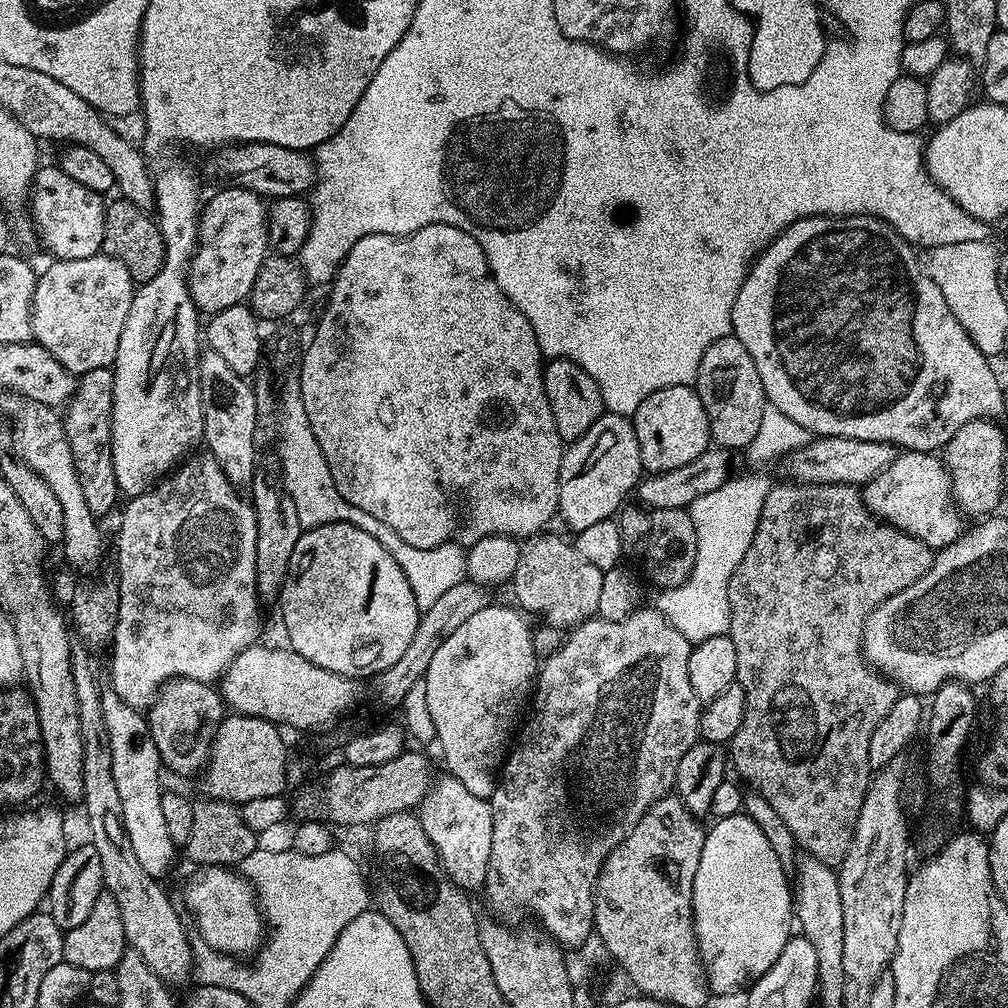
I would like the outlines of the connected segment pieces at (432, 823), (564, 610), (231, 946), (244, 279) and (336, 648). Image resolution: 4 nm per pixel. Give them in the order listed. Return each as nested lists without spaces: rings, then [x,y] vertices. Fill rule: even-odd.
[[[450,774],[437,779],[418,805],[418,815],[426,838],[434,846],[444,875],[458,888],[479,889],[484,883],[490,862],[490,834],[492,833],[492,806],[488,800],[470,794],[458,778]]]
[[[537,533],[521,545],[510,587],[525,613],[542,616],[551,627],[573,628],[597,615],[604,570],[582,558],[575,543],[550,533]]]
[[[200,866],[195,871],[184,888],[184,904],[200,931],[199,939],[233,958],[255,953],[266,935],[266,925],[251,884],[228,866]]]
[[[221,187],[212,197],[207,197],[198,217],[198,243],[192,254],[192,263],[186,269],[190,298],[201,313],[211,314],[226,310],[226,306],[243,304],[252,295],[254,278],[264,257],[269,255],[268,247],[268,210],[265,201],[250,190]]]
[[[346,522],[301,531],[298,546],[294,546],[294,554],[290,554],[279,608],[284,619],[284,632],[288,635],[287,643],[293,652],[302,654],[302,658],[314,666],[353,678],[372,678],[394,666],[394,662],[402,658],[406,646],[410,646],[410,638],[414,638],[414,630],[418,630],[421,614],[414,602],[414,590],[410,590],[402,566],[394,562],[390,550],[386,550],[378,538],[370,538],[366,530],[358,530],[358,526]]]

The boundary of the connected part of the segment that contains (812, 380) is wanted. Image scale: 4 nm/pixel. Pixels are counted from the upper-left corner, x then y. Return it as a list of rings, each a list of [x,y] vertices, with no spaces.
[[[808,216],[805,220],[794,222],[789,228],[784,229],[771,244],[767,245],[751,261],[742,286],[738,290],[738,298],[734,302],[732,332],[740,339],[742,346],[746,346],[746,350],[750,350],[750,358],[754,358],[754,366],[758,366],[758,378],[762,378],[767,403],[772,404],[778,410],[782,410],[782,414],[786,414],[786,418],[794,418],[794,422],[798,422],[798,426],[802,426],[808,433],[815,434],[817,437],[849,436],[850,438],[869,440],[870,442],[886,442],[900,450],[935,453],[937,450],[943,449],[944,445],[950,442],[950,438],[954,438],[954,434],[958,434],[958,430],[962,430],[962,426],[966,426],[966,422],[988,417],[1000,418],[1000,415],[1004,412],[1004,392],[1000,389],[1000,380],[996,377],[995,370],[988,365],[991,364],[989,357],[980,352],[978,346],[968,336],[967,330],[959,324],[958,318],[951,313],[950,307],[947,306],[938,286],[923,272],[912,245],[905,242],[890,225],[882,220],[877,220],[875,216]]]

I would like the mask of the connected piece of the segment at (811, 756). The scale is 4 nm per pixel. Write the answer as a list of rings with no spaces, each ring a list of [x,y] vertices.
[[[787,482],[769,487],[766,502],[762,502],[762,514],[758,518],[758,526],[746,554],[742,554],[742,562],[734,570],[728,583],[728,601],[730,602],[730,626],[727,635],[734,642],[734,650],[738,654],[735,683],[742,686],[746,694],[746,714],[742,718],[742,726],[738,726],[738,734],[730,742],[730,764],[741,776],[751,791],[762,794],[774,811],[786,822],[790,834],[794,834],[797,845],[807,855],[818,858],[826,866],[839,869],[840,863],[846,858],[848,847],[852,844],[852,835],[858,822],[858,814],[862,810],[862,802],[866,798],[868,782],[874,775],[870,766],[870,737],[882,718],[886,718],[890,706],[902,695],[901,689],[873,670],[864,658],[864,627],[866,618],[886,598],[898,594],[898,590],[906,590],[906,586],[914,586],[926,570],[930,570],[933,549],[928,548],[919,540],[892,524],[886,524],[875,516],[864,504],[861,489],[854,484],[801,484]]]

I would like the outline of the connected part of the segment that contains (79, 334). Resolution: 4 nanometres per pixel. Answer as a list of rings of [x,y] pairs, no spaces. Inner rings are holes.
[[[103,254],[73,260],[53,259],[51,263],[36,278],[32,299],[32,340],[50,350],[50,354],[71,372],[83,374],[99,368],[112,368],[118,354],[118,338],[122,338],[122,326],[126,326],[126,314],[130,314],[134,291],[130,270],[126,270],[118,258]]]

